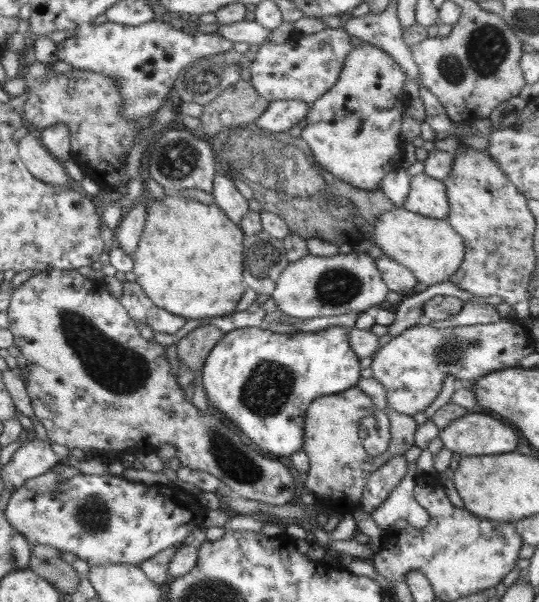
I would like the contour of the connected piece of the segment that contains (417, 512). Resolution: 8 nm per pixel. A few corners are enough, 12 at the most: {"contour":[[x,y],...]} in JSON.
{"contour":[[416,463],[372,512],[386,530],[398,519],[422,529],[430,514],[415,499]]}

